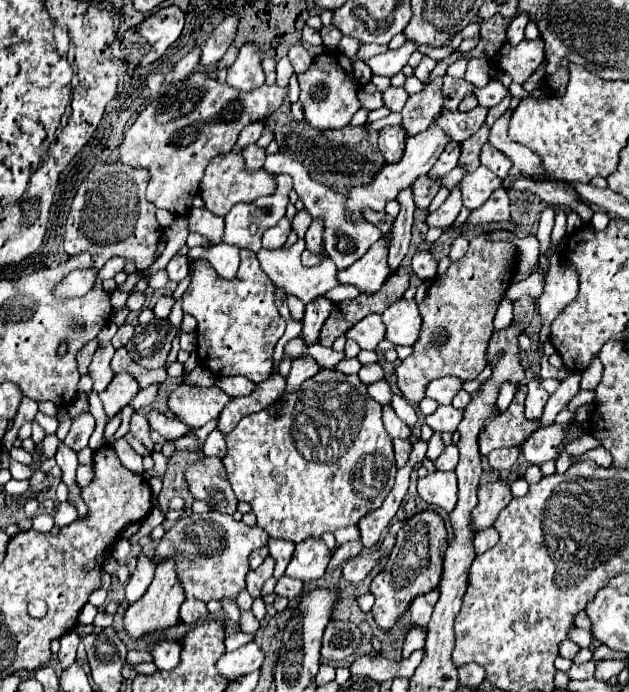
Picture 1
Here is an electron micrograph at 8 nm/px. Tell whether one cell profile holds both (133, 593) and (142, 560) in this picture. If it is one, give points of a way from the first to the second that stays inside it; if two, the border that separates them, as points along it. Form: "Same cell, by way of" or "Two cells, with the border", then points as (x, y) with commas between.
Same cell, by way of (141, 585)

